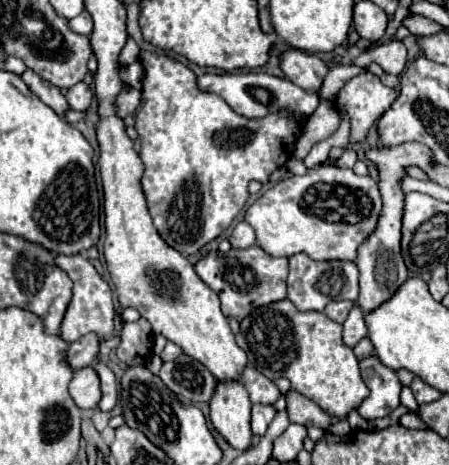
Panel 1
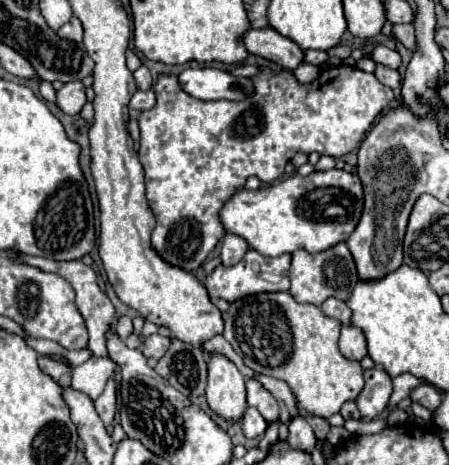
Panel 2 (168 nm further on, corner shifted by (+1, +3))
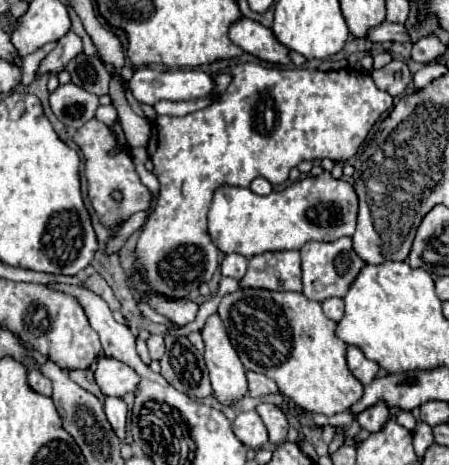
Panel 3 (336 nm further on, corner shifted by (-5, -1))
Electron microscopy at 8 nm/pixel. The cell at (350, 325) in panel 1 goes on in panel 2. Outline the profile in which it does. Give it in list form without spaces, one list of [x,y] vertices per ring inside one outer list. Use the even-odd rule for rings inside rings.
[[[344,324],[342,334],[340,334],[340,352],[344,358],[360,362],[368,354],[364,334],[360,334],[360,330],[356,330],[354,326]]]

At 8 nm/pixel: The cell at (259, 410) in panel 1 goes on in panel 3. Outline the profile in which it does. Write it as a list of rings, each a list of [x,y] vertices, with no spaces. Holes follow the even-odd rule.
[[[256,410],[238,414],[238,418],[232,424],[232,430],[246,448],[260,448],[268,442],[266,426]]]

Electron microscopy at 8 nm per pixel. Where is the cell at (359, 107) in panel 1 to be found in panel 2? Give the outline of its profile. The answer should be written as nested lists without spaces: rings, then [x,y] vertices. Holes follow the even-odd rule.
[[[348,64],[326,68],[326,74],[322,72],[308,84],[300,84],[290,70],[276,72],[262,66],[260,72],[252,76],[252,84],[254,92],[244,100],[204,102],[184,94],[176,82],[176,76],[160,76],[154,84],[158,100],[156,106],[152,110],[144,110],[138,118],[142,132],[138,158],[146,176],[146,200],[156,218],[152,248],[170,266],[194,272],[204,264],[206,256],[226,234],[218,218],[220,206],[236,190],[244,188],[248,176],[274,182],[284,174],[284,166],[296,152],[318,152],[332,158],[344,158],[360,144],[380,110],[384,110],[394,98],[394,92],[376,82],[374,74],[362,72]]]

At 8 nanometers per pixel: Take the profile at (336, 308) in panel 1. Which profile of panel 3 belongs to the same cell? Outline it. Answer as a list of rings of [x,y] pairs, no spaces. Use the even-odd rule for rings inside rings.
[[[328,298],[328,300],[322,302],[324,314],[326,314],[330,320],[334,320],[334,322],[340,322],[340,320],[342,320],[342,314],[344,314],[342,306],[344,306],[342,298]]]

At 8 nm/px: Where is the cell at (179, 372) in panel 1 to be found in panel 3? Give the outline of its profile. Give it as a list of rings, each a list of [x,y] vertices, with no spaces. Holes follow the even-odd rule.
[[[166,336],[166,354],[160,360],[162,376],[190,398],[206,398],[212,394],[204,356],[190,344],[188,338]]]

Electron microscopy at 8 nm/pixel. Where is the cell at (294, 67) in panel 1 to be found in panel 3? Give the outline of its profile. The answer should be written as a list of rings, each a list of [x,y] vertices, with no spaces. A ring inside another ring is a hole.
[[[242,18],[230,28],[230,40],[240,46],[244,52],[254,54],[256,58],[270,62],[270,64],[284,64],[290,66],[290,50],[282,46],[276,38],[274,32],[260,22]]]

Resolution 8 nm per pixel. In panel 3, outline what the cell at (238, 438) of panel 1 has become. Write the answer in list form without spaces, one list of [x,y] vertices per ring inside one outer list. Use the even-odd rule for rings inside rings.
[[[212,314],[208,318],[206,326],[202,328],[202,338],[206,344],[204,360],[210,372],[214,396],[220,404],[226,406],[242,400],[248,392],[246,368],[242,366],[236,350],[232,348],[218,314]]]

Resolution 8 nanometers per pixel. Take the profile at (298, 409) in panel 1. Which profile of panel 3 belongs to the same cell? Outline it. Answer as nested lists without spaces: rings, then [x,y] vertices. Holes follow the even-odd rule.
[[[248,372],[248,394],[254,398],[266,396],[266,394],[278,394],[278,386],[274,380],[266,378],[264,374],[256,374],[256,372]]]

